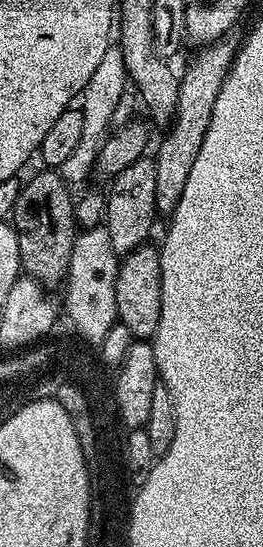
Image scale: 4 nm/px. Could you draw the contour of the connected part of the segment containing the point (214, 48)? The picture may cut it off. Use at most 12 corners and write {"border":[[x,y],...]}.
{"border":[[242,36],[181,71],[155,154],[155,207],[172,216]]}

